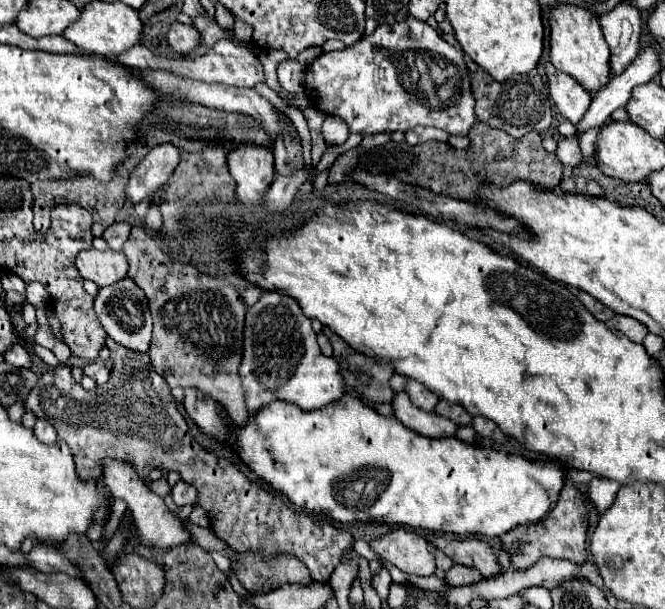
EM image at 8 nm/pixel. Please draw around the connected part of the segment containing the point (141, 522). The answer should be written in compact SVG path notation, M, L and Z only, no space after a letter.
M107 459L105 469L103 469L103 481L107 483L111 497L113 499L123 499L129 507L129 511L133 513L133 519L137 523L137 531L141 535L141 541L145 545L157 545L157 547L177 547L181 543L189 541L189 533L183 529L183 523L179 521L179 517L167 509L167 505L163 503L161 497L157 497L155 493L151 493L145 485L143 479L137 477L137 473L133 471L133 467L127 467L121 461L113 461Z

